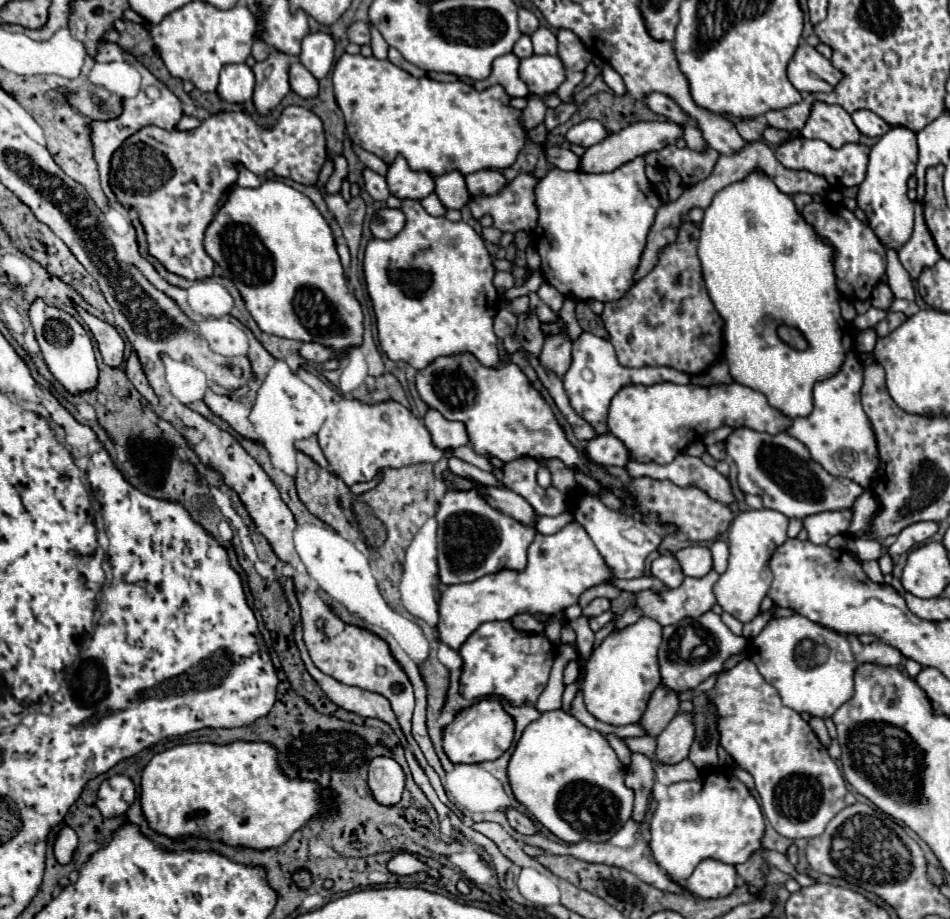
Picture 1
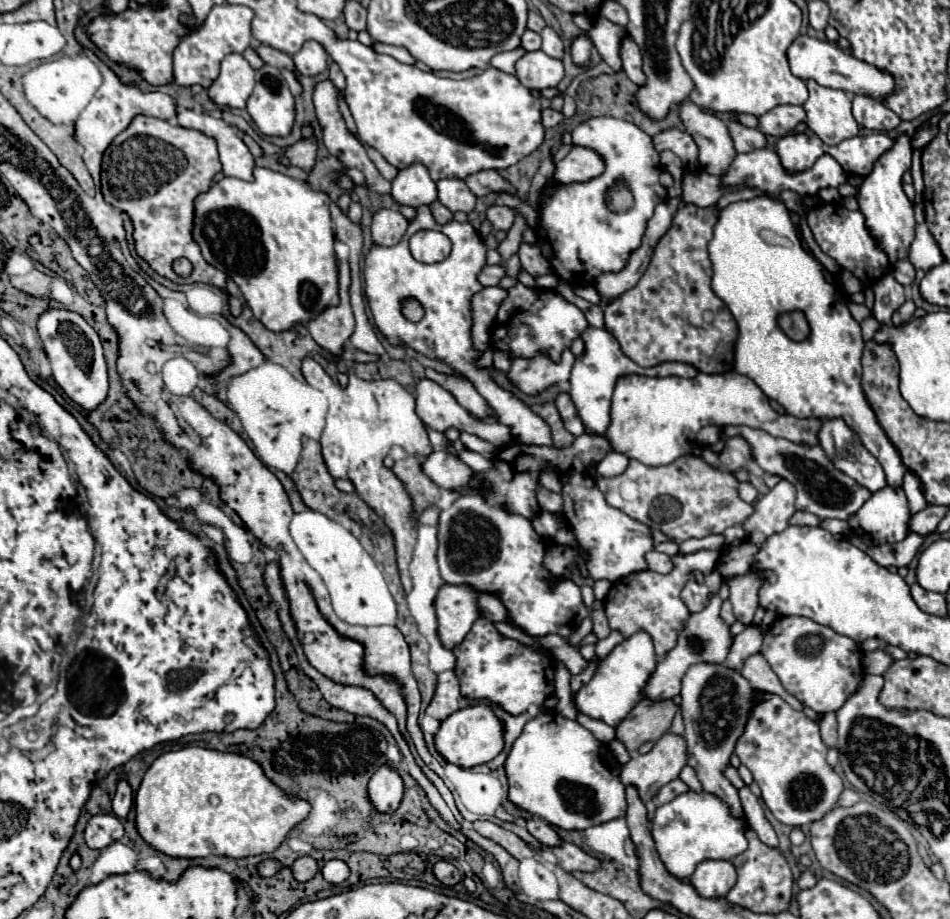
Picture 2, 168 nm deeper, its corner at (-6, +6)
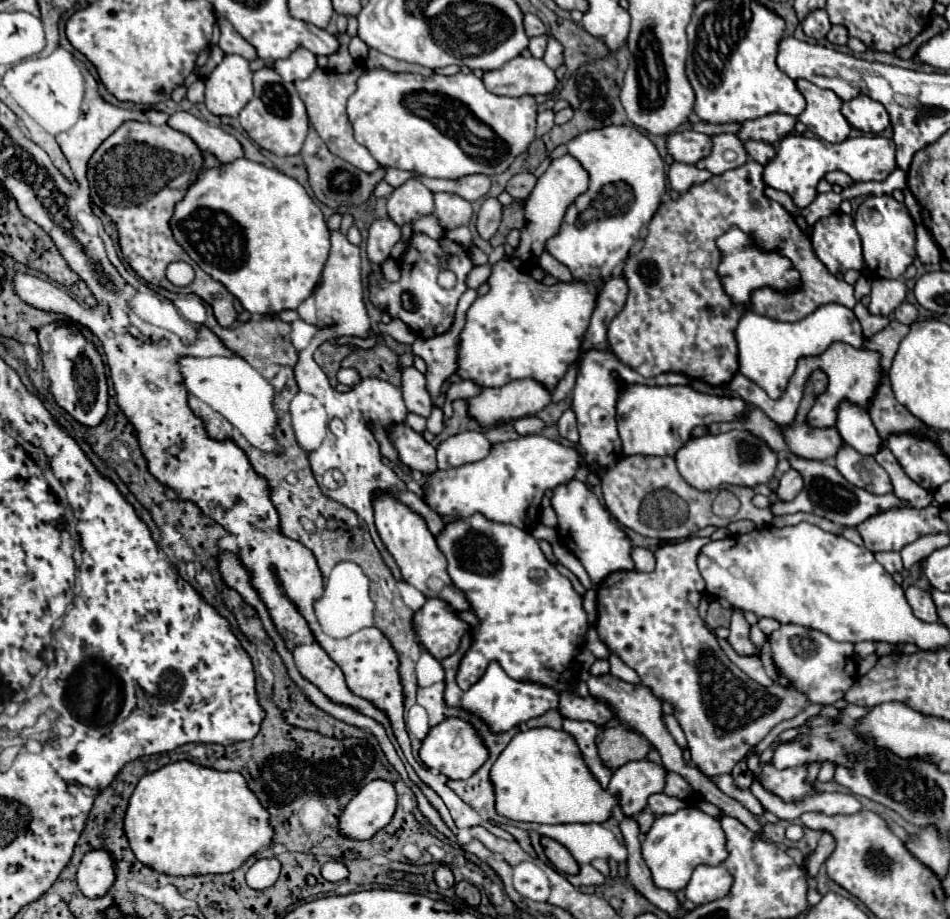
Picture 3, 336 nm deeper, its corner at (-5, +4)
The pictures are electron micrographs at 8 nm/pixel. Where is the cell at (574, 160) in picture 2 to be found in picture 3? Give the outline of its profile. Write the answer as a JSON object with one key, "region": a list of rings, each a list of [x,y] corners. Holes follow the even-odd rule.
{"region":[[[565,154],[563,158],[557,158],[549,164],[549,168],[545,170],[545,174],[537,180],[533,192],[529,194],[527,202],[525,202],[525,224],[521,228],[521,240],[519,246],[513,250],[513,254],[505,254],[505,260],[511,258],[519,258],[523,270],[533,270],[539,266],[539,256],[545,250],[545,242],[553,236],[559,234],[565,210],[575,202],[575,198],[579,194],[583,194],[587,190],[587,182],[589,182],[589,174],[581,168],[581,164]]]}

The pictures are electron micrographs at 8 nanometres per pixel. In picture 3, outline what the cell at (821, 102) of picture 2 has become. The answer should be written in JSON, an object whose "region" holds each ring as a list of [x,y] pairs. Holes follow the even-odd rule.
{"region":[[[797,80],[795,82],[799,92],[807,100],[805,112],[799,116],[799,120],[821,140],[825,142],[841,142],[849,136],[849,122],[841,114],[841,98],[833,90],[825,90],[815,86],[809,80]]]}

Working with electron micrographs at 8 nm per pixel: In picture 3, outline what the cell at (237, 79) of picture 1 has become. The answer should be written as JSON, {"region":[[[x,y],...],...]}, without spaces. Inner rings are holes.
{"region":[[[227,54],[223,62],[205,78],[205,106],[215,116],[237,118],[253,98],[251,68],[243,56]]]}

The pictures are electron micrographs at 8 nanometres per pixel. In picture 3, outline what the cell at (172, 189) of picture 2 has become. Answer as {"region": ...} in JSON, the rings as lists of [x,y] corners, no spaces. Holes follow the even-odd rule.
{"region":[[[125,122],[121,124],[91,156],[87,166],[87,180],[91,186],[93,202],[113,220],[119,232],[119,246],[125,262],[149,284],[165,288],[177,294],[195,294],[205,300],[225,328],[233,326],[237,312],[233,308],[235,298],[209,274],[189,260],[185,250],[173,240],[169,220],[173,208],[181,196],[185,196],[189,184],[197,180],[203,158],[201,150],[189,136],[169,126],[151,126],[149,122]],[[171,262],[187,262],[195,270],[195,280],[189,286],[173,286],[165,270]]]}

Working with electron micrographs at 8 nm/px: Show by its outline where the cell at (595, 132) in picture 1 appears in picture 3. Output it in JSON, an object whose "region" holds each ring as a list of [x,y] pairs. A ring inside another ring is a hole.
{"region":[[[609,126],[601,130],[589,130],[573,138],[567,148],[569,154],[577,158],[589,172],[589,188],[567,208],[561,232],[547,242],[547,252],[565,264],[573,278],[587,282],[607,280],[611,270],[629,256],[631,248],[641,238],[641,232],[653,218],[653,212],[657,212],[661,200],[665,198],[665,164],[655,144],[635,126]]]}

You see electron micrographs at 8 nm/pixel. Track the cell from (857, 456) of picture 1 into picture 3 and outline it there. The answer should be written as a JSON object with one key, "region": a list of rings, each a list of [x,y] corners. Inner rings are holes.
{"region":[[[843,446],[835,458],[837,470],[843,474],[847,482],[853,486],[865,488],[871,494],[889,494],[893,492],[891,478],[887,472],[875,462],[873,456],[863,456],[857,450]]]}

